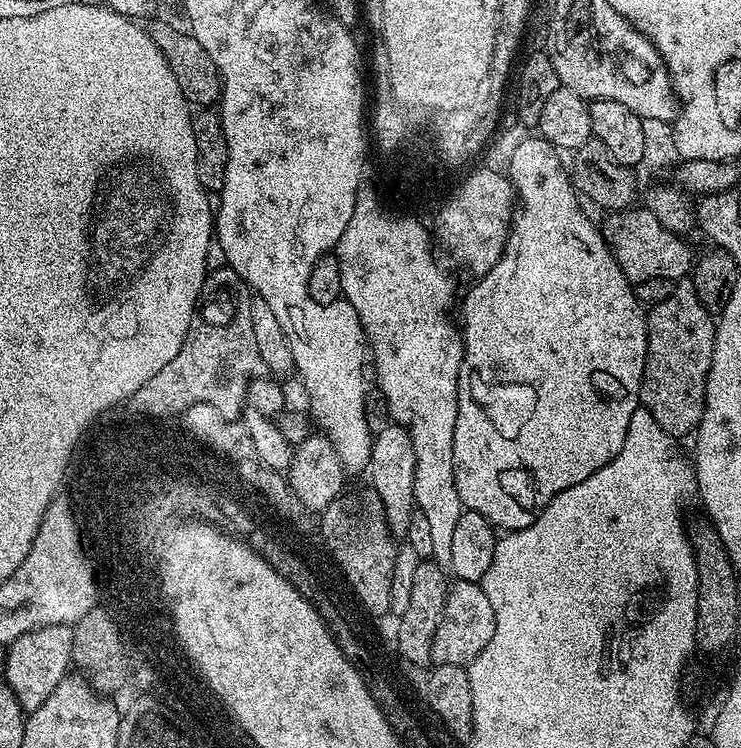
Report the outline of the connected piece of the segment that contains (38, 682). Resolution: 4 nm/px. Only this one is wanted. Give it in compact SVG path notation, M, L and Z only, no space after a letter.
M55 624L35 628L33 632L22 634L14 643L7 645L6 670L2 676L25 713L38 710L38 706L42 706L42 702L54 694L54 686L58 686L58 682L69 675L74 664L72 635L73 629L69 625Z

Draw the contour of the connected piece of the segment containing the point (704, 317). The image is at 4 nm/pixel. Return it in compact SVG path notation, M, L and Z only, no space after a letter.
M691 279L673 283L672 293L662 302L651 305L648 318L648 353L644 381L640 387L643 408L673 438L691 437L704 413L706 381L710 362L714 358L716 320L702 306Z

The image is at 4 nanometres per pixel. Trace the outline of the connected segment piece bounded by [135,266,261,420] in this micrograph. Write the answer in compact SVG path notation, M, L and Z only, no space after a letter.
M221 266L221 268L213 267L204 280L204 285L200 291L200 302L196 305L196 313L193 314L192 321L190 322L190 330L182 342L182 350L178 350L176 360L172 361L172 364L169 364L168 368L164 368L164 371L160 372L160 375L156 376L155 380L152 380L152 383L148 384L148 387L144 388L143 392L140 392L140 395L136 396L135 405L139 409L145 409L148 412L167 413L176 412L177 409L184 408L184 405L192 404L196 400L212 399L212 403L216 404L216 408L220 409L222 418L226 418L227 420L240 420L248 398L248 383L257 376L258 369L261 367L260 355L254 342L254 322L250 322L250 310L252 309L253 299L254 293L252 289L244 283L243 278L234 269L227 266Z

